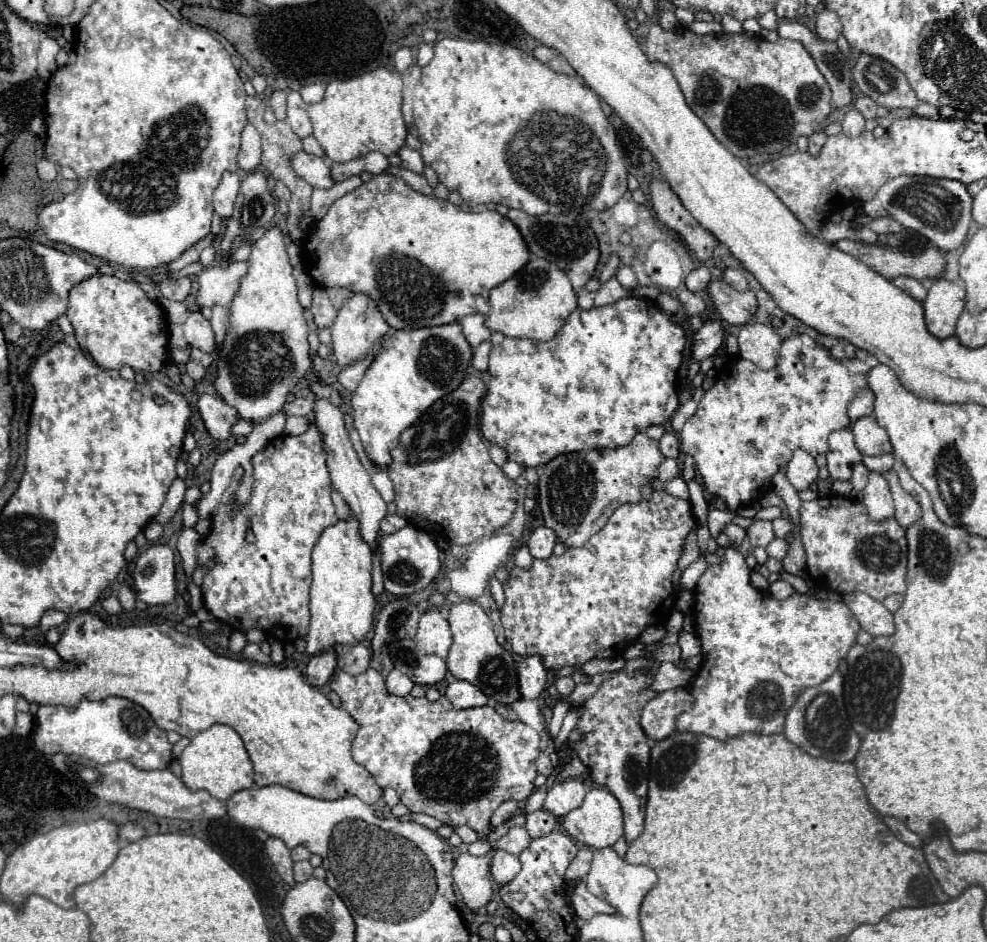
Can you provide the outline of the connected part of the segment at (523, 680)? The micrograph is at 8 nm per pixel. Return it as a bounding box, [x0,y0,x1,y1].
[517,656,547,700]

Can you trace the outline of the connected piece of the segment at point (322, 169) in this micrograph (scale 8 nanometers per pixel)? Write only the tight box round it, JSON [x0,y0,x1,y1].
[291,152,333,188]

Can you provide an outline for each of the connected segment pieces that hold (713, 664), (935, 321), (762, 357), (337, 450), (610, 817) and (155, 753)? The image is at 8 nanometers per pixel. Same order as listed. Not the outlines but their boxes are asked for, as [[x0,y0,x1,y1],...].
[[677,548,861,740],[923,278,965,338],[739,322,781,370],[313,398,387,548],[563,788,623,848],[33,696,171,770]]

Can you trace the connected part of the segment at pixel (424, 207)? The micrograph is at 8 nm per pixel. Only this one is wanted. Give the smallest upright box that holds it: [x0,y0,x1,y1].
[303,172,531,330]

